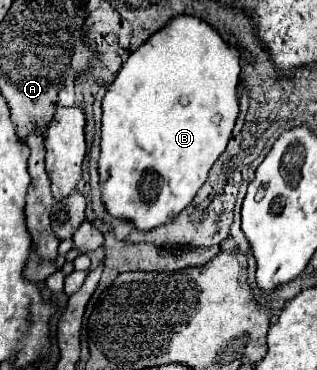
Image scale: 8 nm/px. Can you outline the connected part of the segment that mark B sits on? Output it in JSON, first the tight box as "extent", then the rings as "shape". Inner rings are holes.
{"extent":[99,16,239,230],"shape":[[[177,16],[129,54],[103,98],[99,174],[103,202],[111,216],[131,220],[139,230],[153,230],[173,220],[195,198],[211,166],[227,148],[239,116],[239,72],[239,52],[195,16]]]}

